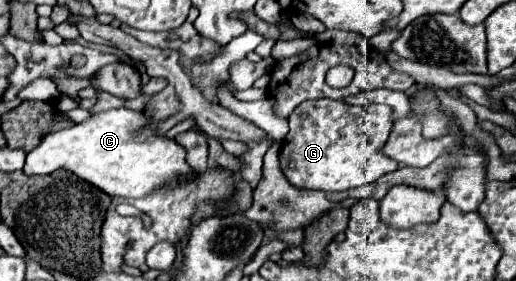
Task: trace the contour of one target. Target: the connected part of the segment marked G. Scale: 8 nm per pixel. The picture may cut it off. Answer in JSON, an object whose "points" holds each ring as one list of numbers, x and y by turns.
{"points":[[330,98,306,100,290,114,290,132,282,140,280,166,284,176,296,188,314,190,348,190,400,168,386,154,380,154,380,146,392,132,394,118,392,108,384,104,372,106,350,106,344,100,336,102]]}

